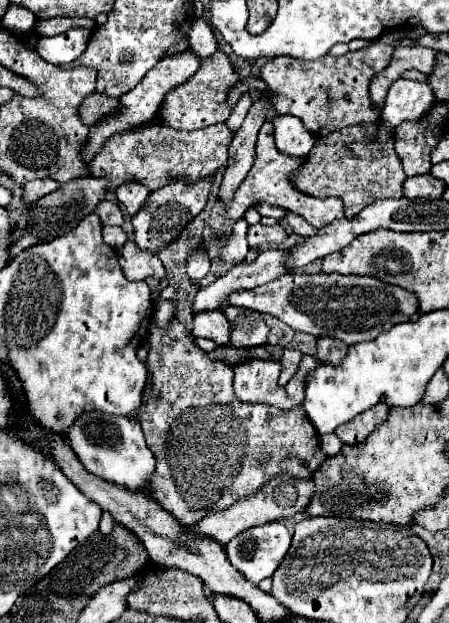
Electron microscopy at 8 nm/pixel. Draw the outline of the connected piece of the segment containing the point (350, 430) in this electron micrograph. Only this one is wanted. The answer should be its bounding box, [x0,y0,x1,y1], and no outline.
[336,403,388,443]

